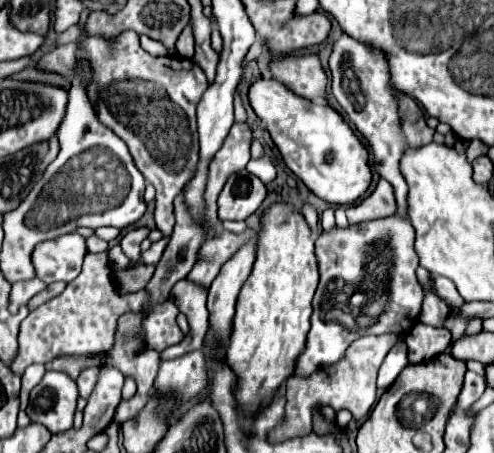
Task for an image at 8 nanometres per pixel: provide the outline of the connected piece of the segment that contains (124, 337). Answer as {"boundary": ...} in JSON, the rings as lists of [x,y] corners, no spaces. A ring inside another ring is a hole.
{"boundary":[[[125,315],[119,319],[119,327],[117,327],[117,343],[115,347],[109,351],[109,355],[103,357],[105,365],[115,365],[115,369],[119,369],[125,377],[131,377],[135,383],[137,383],[137,393],[133,399],[129,401],[121,401],[121,405],[117,407],[115,411],[115,419],[119,423],[123,421],[129,421],[129,419],[135,419],[137,413],[141,413],[141,409],[147,405],[149,401],[149,393],[153,389],[153,381],[157,377],[157,351],[151,351],[151,349],[145,349],[141,345],[141,341],[137,339],[137,331],[141,327],[141,315]]]}

